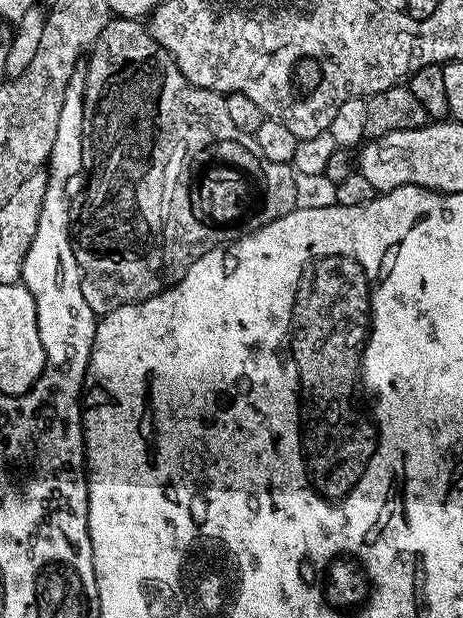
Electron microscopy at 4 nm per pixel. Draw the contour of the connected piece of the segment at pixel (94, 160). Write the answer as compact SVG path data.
M112 17L105 25L105 29L101 29L99 39L91 48L86 63L87 88L83 98L85 105L83 154L87 184L84 185L83 192L79 195L79 203L77 199L74 204L70 233L73 253L81 273L81 292L84 293L86 304L96 317L113 313L113 309L121 309L121 305L133 305L154 295L160 295L175 283L180 283L193 265L193 261L205 257L205 253L209 253L214 247L233 243L242 235L253 233L277 221L285 213L295 210L297 194L294 184L296 175L294 166L290 163L274 163L260 155L258 150L252 146L252 136L246 135L237 129L236 125L233 125L232 118L229 117L226 98L218 91L201 89L189 82L185 73L177 69L177 61L173 61L170 53L153 38L150 30L140 20Z

